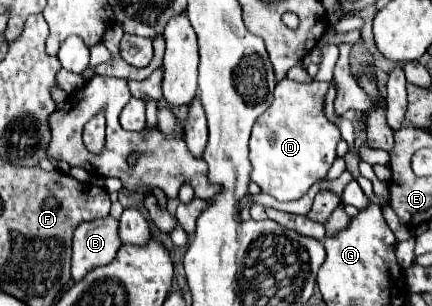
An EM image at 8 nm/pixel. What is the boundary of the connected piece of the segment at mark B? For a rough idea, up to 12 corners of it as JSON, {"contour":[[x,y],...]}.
{"contour":[[105,219],[75,229],[75,283],[111,263],[121,247],[119,223]]}

